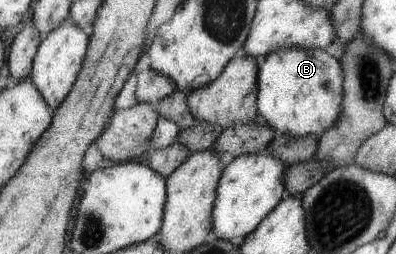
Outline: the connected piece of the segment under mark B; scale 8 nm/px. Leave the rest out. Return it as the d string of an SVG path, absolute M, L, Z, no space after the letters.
M282 47L265 56L259 70L258 110L278 133L294 138L315 136L320 140L341 119L345 99L345 69L340 60L322 49Z

